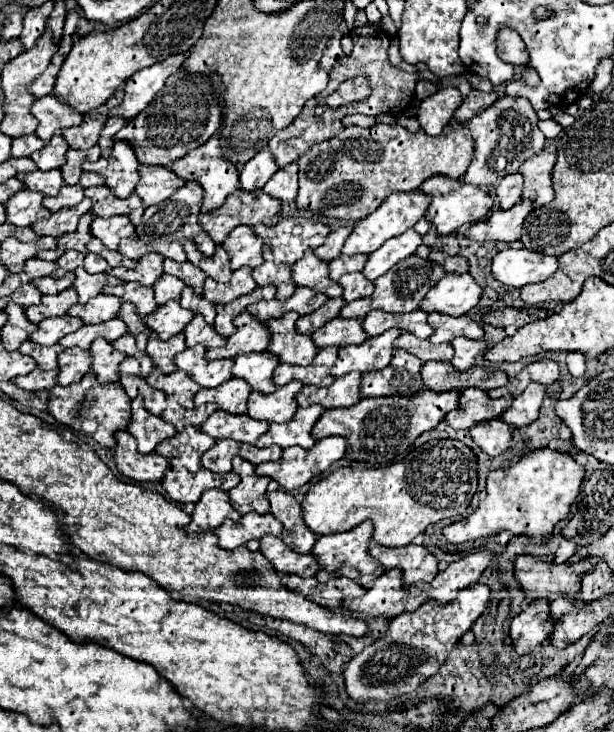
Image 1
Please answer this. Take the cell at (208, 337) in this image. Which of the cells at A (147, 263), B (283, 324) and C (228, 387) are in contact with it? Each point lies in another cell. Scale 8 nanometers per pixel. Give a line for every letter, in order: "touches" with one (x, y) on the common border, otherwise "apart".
A: apart
B: apart
C: apart

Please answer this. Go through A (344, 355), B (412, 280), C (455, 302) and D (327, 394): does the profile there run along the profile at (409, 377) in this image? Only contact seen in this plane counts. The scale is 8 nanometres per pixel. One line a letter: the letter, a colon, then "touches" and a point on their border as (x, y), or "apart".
A: touches (384, 367)
B: apart
C: apart
D: touches (358, 387)

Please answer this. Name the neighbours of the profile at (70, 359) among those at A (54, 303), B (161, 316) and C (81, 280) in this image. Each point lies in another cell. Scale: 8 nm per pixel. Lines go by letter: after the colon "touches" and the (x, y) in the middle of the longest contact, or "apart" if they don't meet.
A: apart
B: apart
C: apart

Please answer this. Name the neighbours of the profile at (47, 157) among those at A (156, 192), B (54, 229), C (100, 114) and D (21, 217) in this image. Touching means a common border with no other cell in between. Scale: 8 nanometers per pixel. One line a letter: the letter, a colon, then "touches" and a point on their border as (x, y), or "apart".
A: apart
B: apart
C: touches (64, 140)
D: apart

